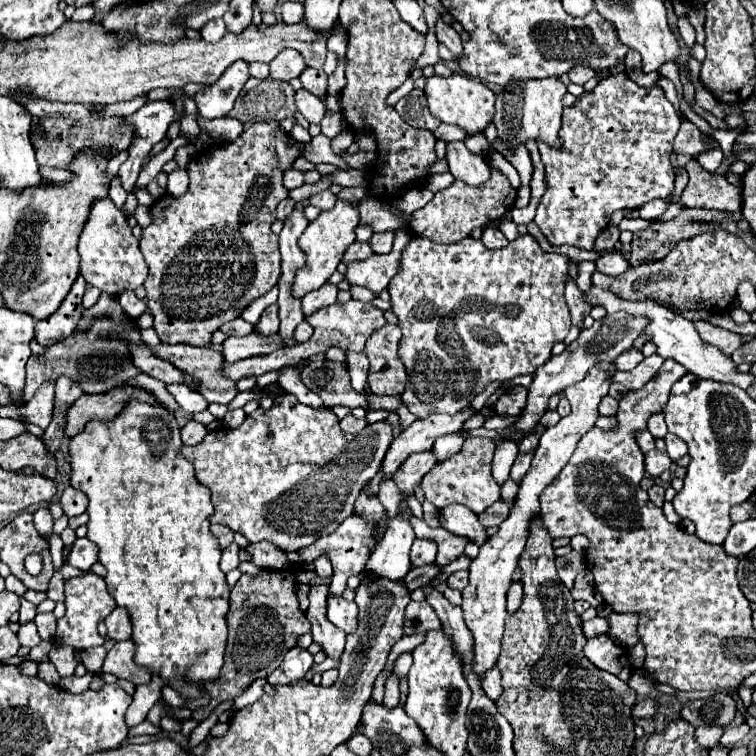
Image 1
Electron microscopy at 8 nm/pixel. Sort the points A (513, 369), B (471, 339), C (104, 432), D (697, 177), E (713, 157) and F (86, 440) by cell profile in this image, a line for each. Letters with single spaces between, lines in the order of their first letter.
A B
C F
D
E

